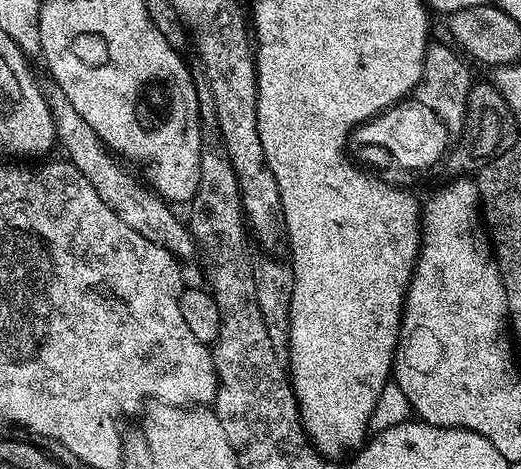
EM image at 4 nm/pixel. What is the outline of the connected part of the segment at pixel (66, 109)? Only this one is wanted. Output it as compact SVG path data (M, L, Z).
M45 79L42 87L46 102L50 106L50 114L54 118L56 142L61 149L64 147L64 152L68 155L65 156L67 163L75 166L86 178L86 182L90 182L90 186L94 186L94 190L98 190L98 198L102 198L102 202L106 202L106 206L110 206L110 210L114 210L114 214L118 214L118 218L122 218L122 222L126 222L126 226L130 226L130 230L138 230L138 234L142 234L142 238L162 246L171 252L173 257L184 262L191 261L192 255L195 257L198 252L196 239L189 232L187 223L181 217L179 220L171 212L173 209L170 207L169 201L163 200L161 196L156 195L142 184L140 186L122 170L118 164L120 162L109 149L104 147L98 134L94 130L90 130L90 122L86 122L86 118L82 118L82 114L78 114L78 110L74 110L70 98L66 98L66 94L62 94L62 90L56 85L55 80Z

